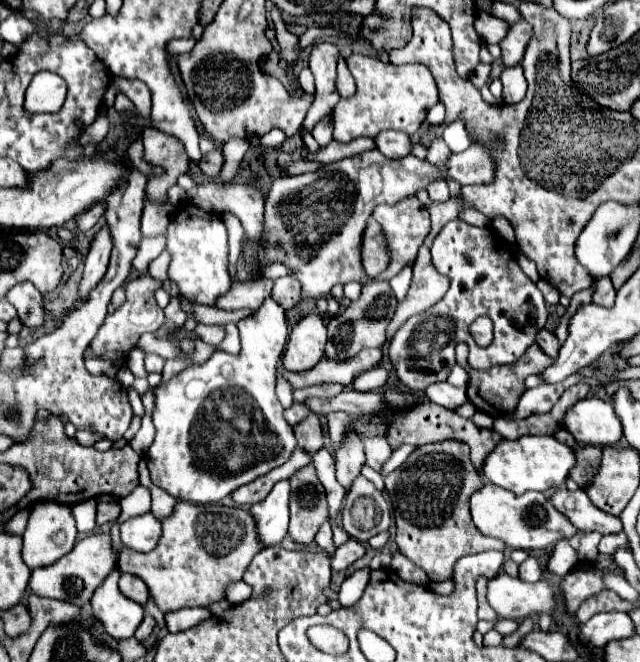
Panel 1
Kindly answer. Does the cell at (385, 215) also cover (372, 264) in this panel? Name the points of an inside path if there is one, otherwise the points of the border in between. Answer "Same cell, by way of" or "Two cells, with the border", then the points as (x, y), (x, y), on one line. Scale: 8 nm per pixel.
Two cells, with the border (368, 277), (376, 276), (384, 271), (389, 261), (380, 224), (372, 216)

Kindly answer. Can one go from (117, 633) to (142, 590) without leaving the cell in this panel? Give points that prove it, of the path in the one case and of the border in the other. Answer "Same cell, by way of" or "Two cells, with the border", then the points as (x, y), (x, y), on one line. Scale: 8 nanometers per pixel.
Two cells, with the border (123, 574), (119, 580), (120, 591), (128, 599), (143, 606)

